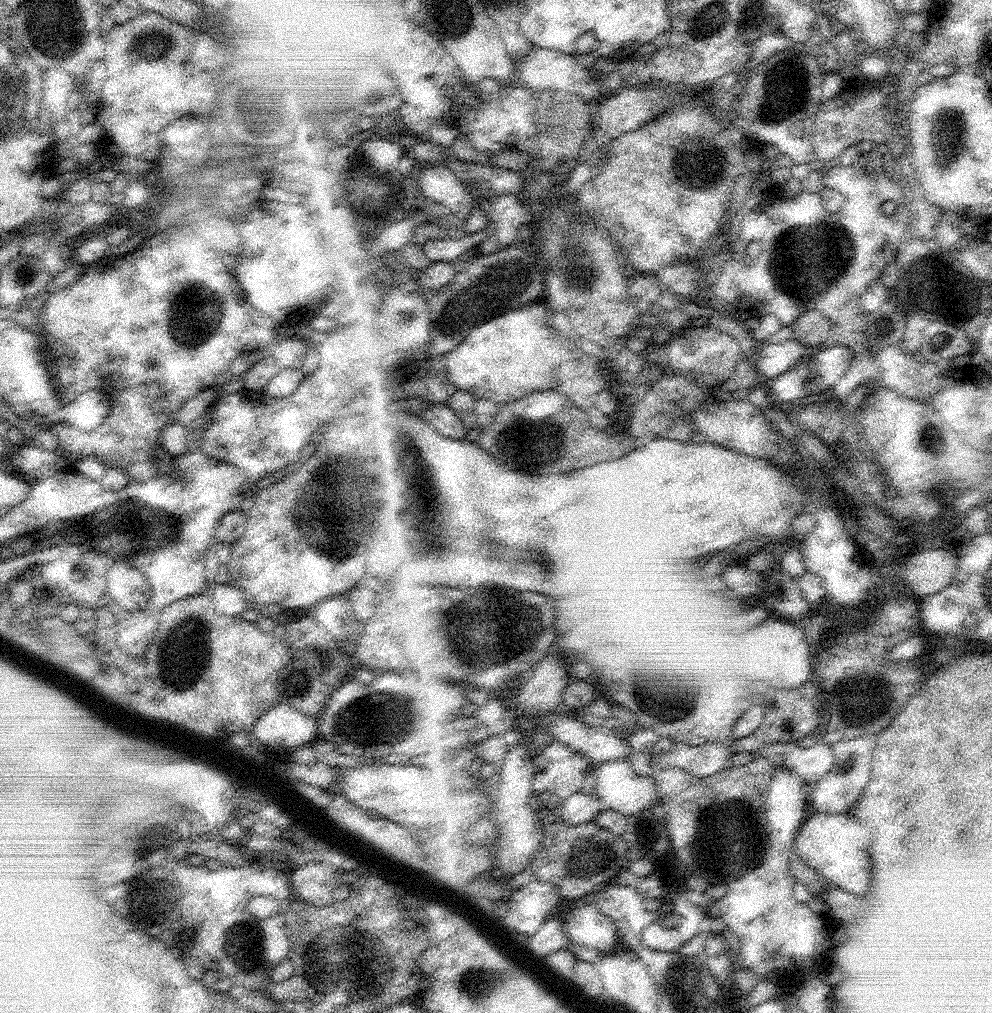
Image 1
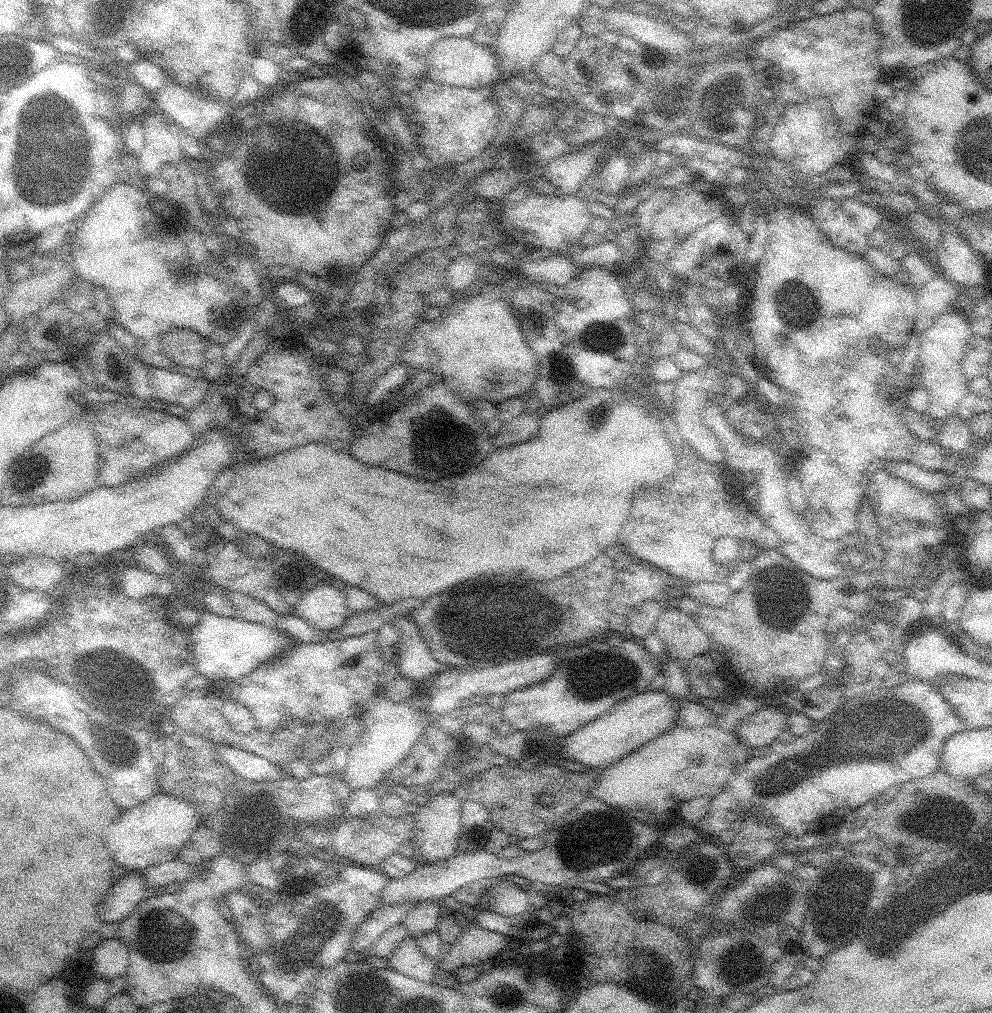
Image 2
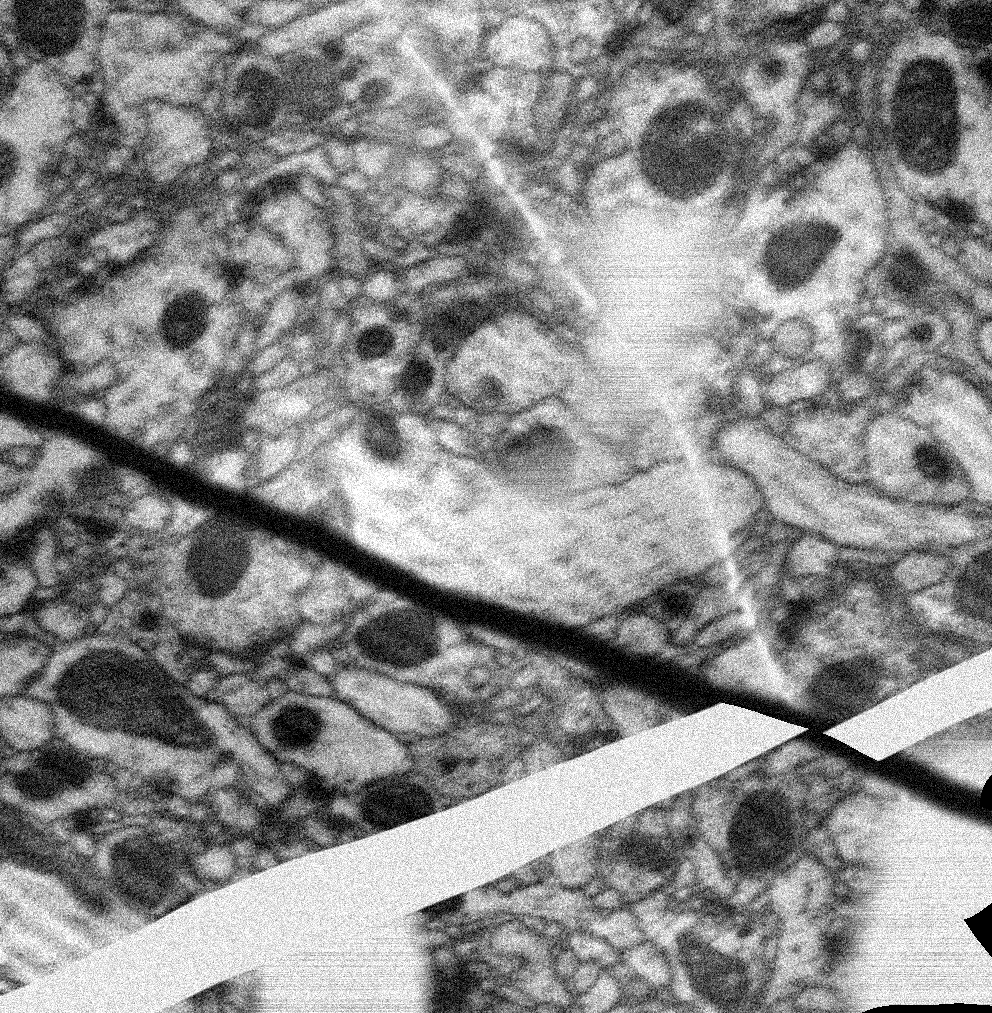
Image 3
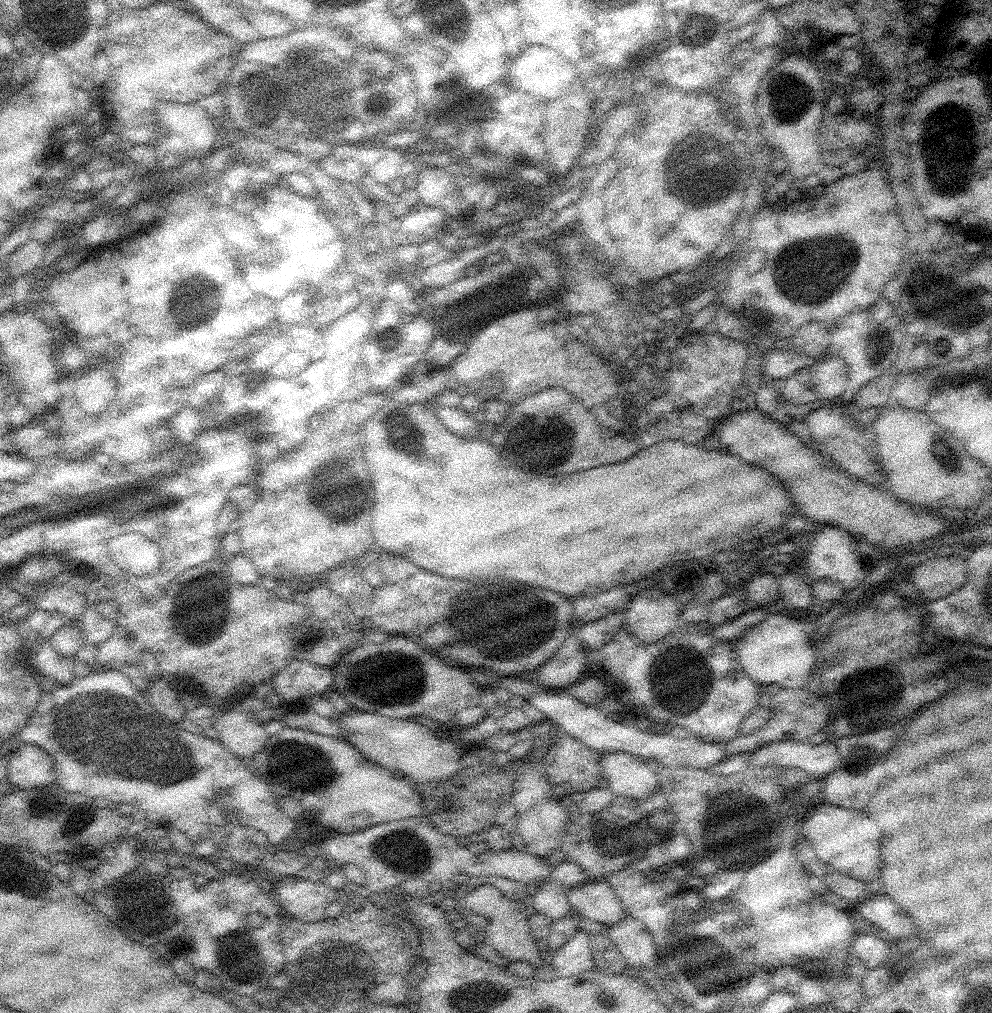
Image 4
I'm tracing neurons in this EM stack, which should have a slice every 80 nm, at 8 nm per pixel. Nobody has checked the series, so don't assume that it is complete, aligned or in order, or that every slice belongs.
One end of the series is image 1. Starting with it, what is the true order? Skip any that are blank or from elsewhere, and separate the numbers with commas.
1, 4, 3, 2

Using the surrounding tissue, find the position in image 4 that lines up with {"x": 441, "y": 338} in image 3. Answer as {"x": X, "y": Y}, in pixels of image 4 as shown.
{"x": 451, "y": 333}

